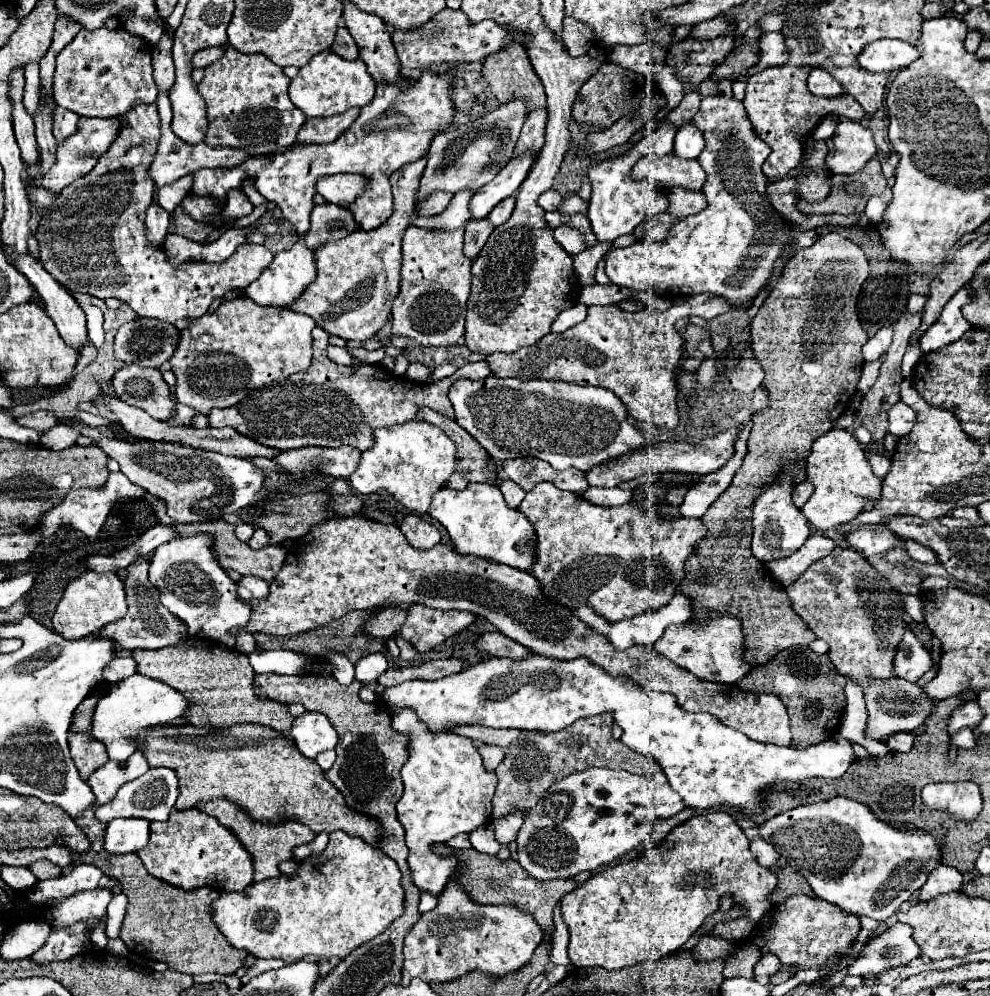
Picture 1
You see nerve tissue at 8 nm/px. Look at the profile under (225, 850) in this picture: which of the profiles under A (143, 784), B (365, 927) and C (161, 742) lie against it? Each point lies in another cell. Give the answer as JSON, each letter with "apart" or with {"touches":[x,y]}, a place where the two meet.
{"A":{"touches":[164,820]},"B":{"touches":[237,890]},"C":{"touches":[186,808]}}

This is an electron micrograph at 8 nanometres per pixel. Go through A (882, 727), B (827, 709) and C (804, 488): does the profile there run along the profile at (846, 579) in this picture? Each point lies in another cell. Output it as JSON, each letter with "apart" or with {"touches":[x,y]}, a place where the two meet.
{"A":{"touches":[879,679]},"B":{"touches":[835,667]},"C":"apart"}

